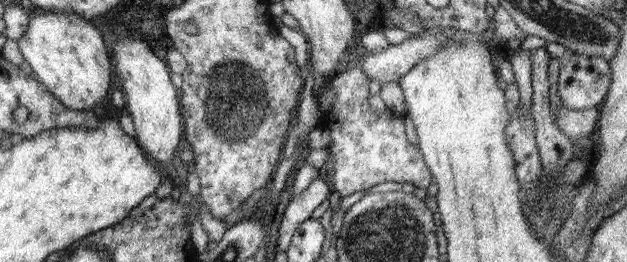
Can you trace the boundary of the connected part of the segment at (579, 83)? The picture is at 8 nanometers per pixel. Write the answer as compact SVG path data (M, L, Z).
M565 52L560 61L558 92L563 106L576 110L600 108L609 89L609 60L598 56Z

